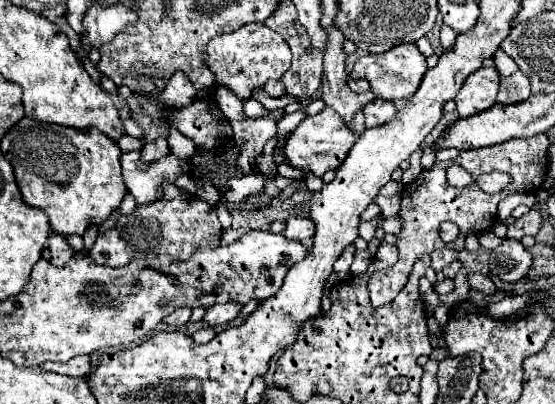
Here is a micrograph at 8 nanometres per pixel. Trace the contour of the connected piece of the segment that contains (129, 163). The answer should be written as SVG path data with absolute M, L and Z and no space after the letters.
M139 151L121 155L123 177L129 193L135 197L137 205L147 205L163 197L163 183L173 183L183 175L179 159L171 153L159 161L145 163Z

